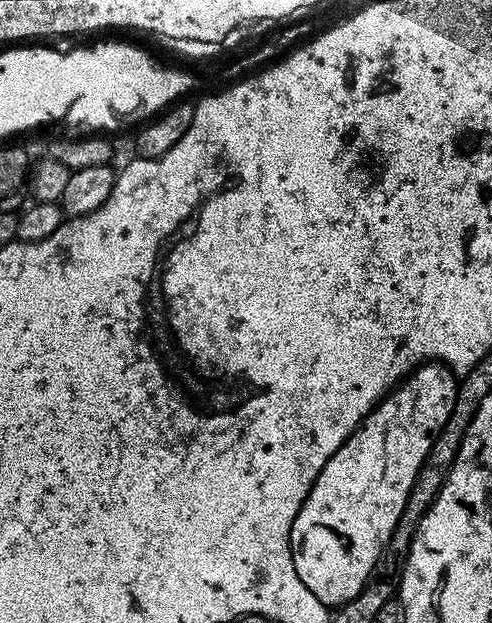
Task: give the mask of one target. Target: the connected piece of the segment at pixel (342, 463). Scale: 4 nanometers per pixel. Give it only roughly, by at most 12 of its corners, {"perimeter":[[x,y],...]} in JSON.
{"perimeter":[[414,368],[331,454],[291,526],[319,602],[363,590],[458,383]]}

